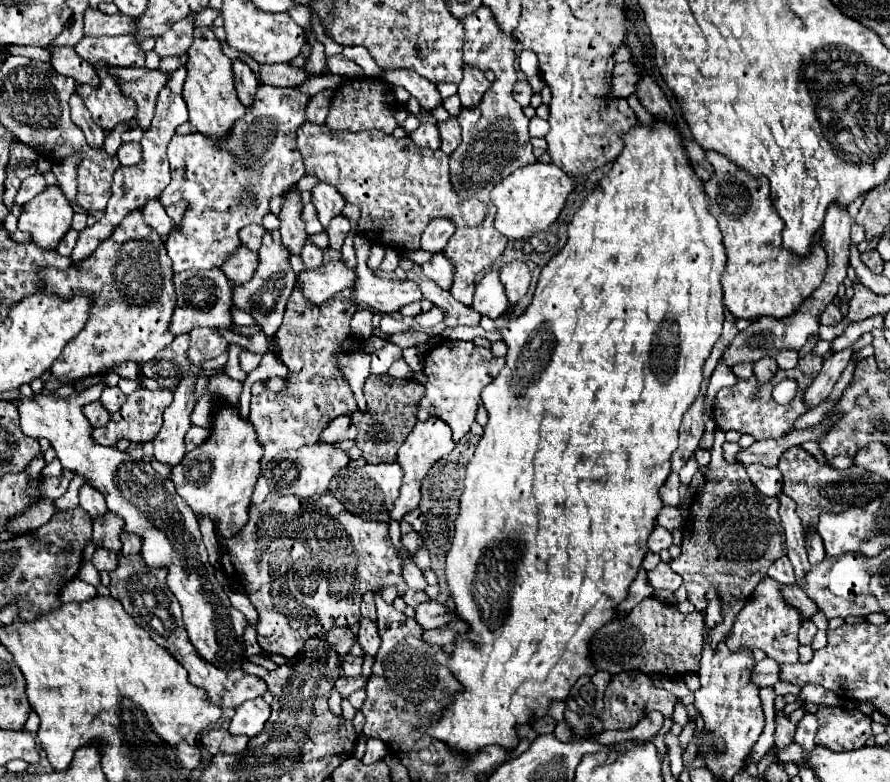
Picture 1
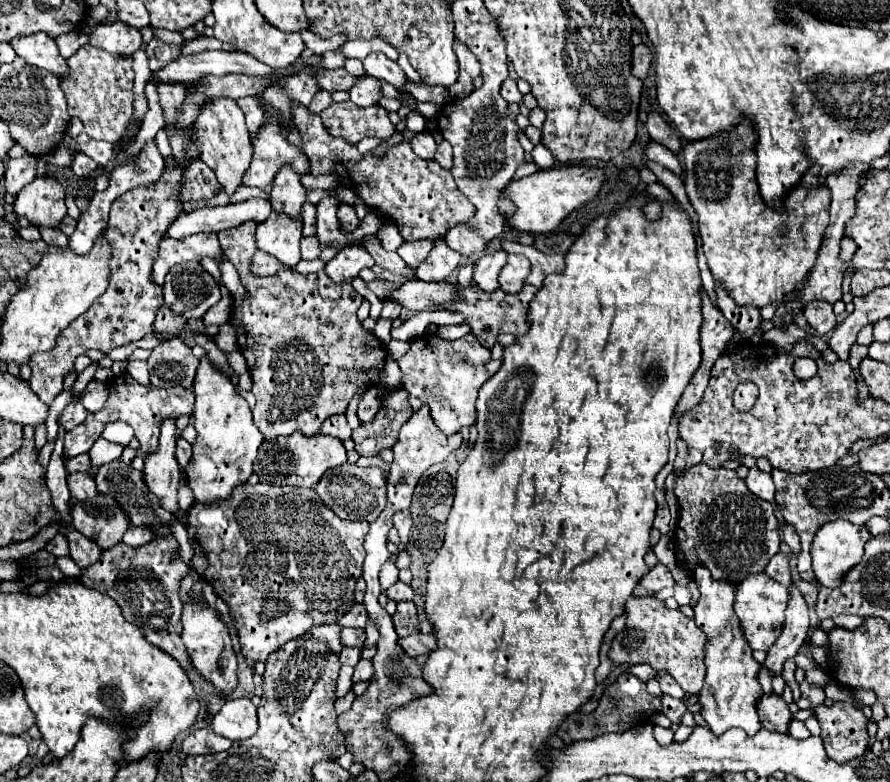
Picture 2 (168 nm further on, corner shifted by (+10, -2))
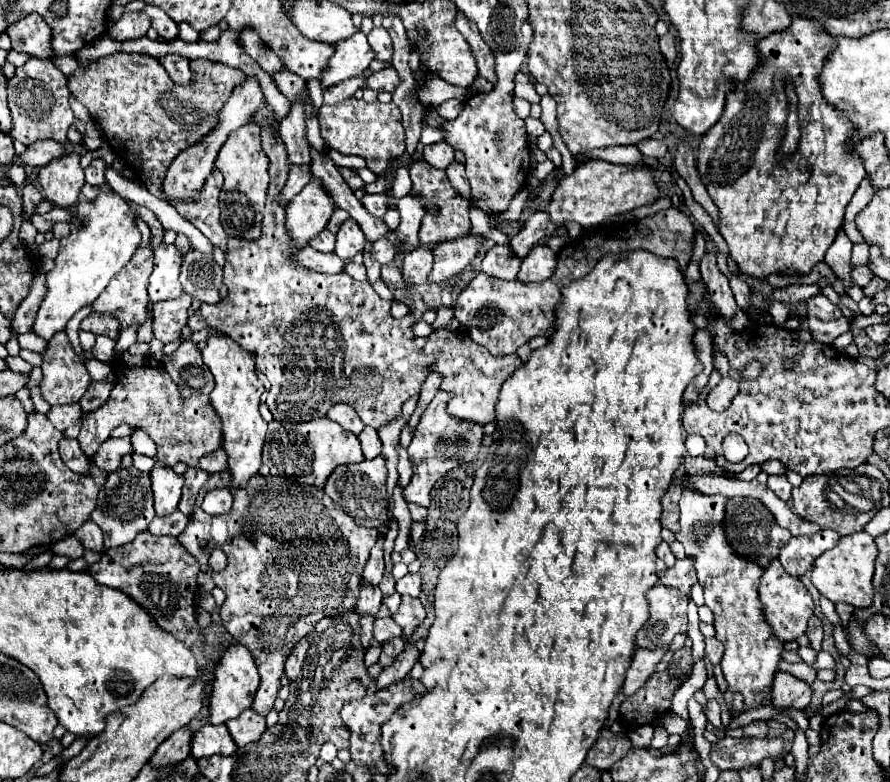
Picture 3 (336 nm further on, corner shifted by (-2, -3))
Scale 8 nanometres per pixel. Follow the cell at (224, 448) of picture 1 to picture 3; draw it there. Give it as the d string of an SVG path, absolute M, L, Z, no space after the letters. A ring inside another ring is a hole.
M211 335L201 351L205 365L215 377L215 389L211 393L211 405L223 421L223 449L229 455L229 473L233 475L233 487L245 487L251 475L261 467L261 449L265 443L267 423L259 413L259 397L265 387L255 373L255 359L229 335Z

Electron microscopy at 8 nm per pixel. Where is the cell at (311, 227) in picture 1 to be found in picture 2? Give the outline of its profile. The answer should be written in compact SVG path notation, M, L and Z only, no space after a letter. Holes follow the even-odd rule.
M305 202L301 208L301 218L303 218L303 236L313 236L315 234L315 204Z

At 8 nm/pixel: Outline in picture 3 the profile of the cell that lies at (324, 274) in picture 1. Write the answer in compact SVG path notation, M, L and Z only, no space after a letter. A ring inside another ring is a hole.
M395 229L389 231L389 239L377 239L377 241L373 243L373 257L375 257L381 265L391 263L391 261L395 259L397 251L393 251L393 243L401 243L401 245L403 245L403 241L397 237L397 231L395 231Z

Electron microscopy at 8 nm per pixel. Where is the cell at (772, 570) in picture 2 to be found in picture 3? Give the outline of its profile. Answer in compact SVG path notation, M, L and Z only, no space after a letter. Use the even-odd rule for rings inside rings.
M821 529L819 533L809 537L791 537L789 543L781 549L779 561L787 573L795 577L803 577L811 569L813 561L825 551L833 549L837 541L839 541L839 535L837 531L831 531L831 529Z

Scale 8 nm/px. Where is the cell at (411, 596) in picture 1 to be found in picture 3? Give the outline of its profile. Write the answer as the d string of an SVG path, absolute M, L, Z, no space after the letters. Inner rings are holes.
M407 573L405 577L401 577L401 579L395 583L395 589L397 589L397 593L401 593L401 595L417 597L417 595L421 593L421 575L419 575L419 573Z

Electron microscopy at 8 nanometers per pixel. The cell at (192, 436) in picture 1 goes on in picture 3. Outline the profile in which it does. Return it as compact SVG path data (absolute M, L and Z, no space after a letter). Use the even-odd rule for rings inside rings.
M189 467L183 473L183 479L185 479L185 485L183 485L183 497L179 501L179 511L185 513L185 515L191 515L193 505L195 505L195 499L197 499L197 493L203 487L203 483L209 479L209 473L205 473L201 469Z

